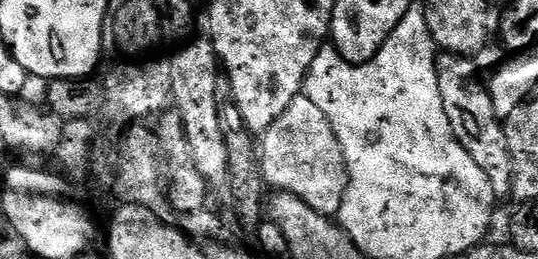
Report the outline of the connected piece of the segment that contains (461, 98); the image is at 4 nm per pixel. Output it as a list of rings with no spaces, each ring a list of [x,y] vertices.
[[[438,54],[437,80],[439,81],[439,97],[443,97],[443,109],[447,113],[447,121],[451,121],[451,129],[455,137],[471,153],[475,165],[482,167],[486,173],[501,170],[508,172],[509,150],[502,120],[497,117],[495,105],[489,96],[489,88],[477,76],[477,67],[472,58],[464,55]]]

